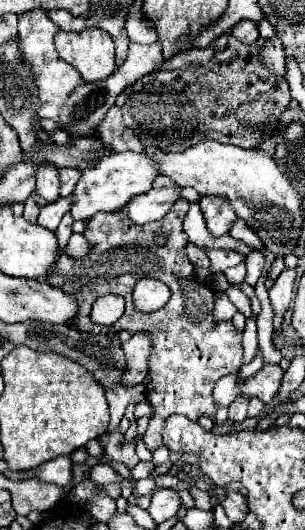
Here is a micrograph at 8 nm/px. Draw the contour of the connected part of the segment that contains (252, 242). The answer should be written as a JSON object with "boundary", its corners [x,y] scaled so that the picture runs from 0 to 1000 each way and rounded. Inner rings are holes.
{"boundary":[[[784,413],[784,417],[770,417],[770,425],[764,425],[764,432],[751,436],[751,443],[757,447],[770,447],[770,451],[784,451],[784,455],[797,455],[797,458],[810,458],[823,470],[862,470],[862,458],[856,458],[856,451],[803,425],[803,417],[797,413]]]}

